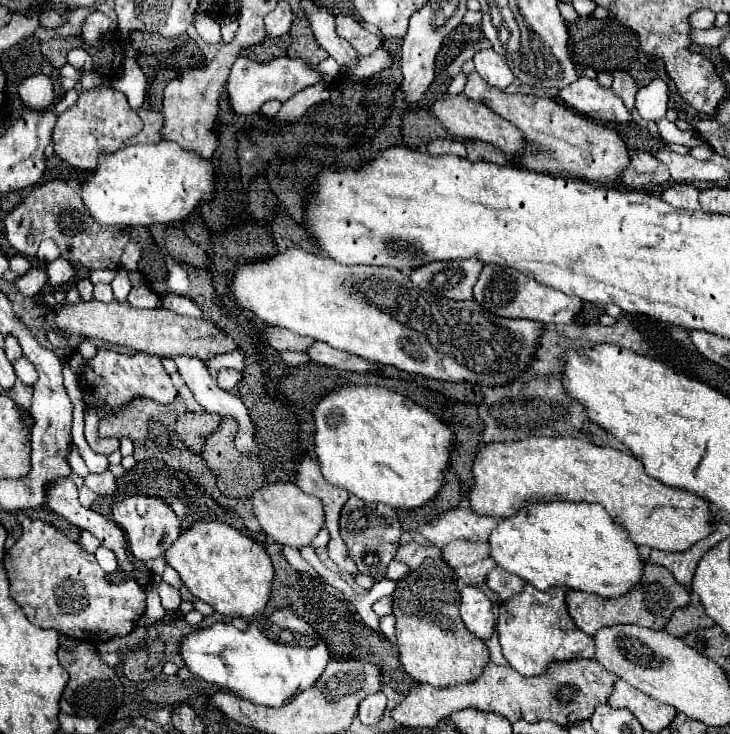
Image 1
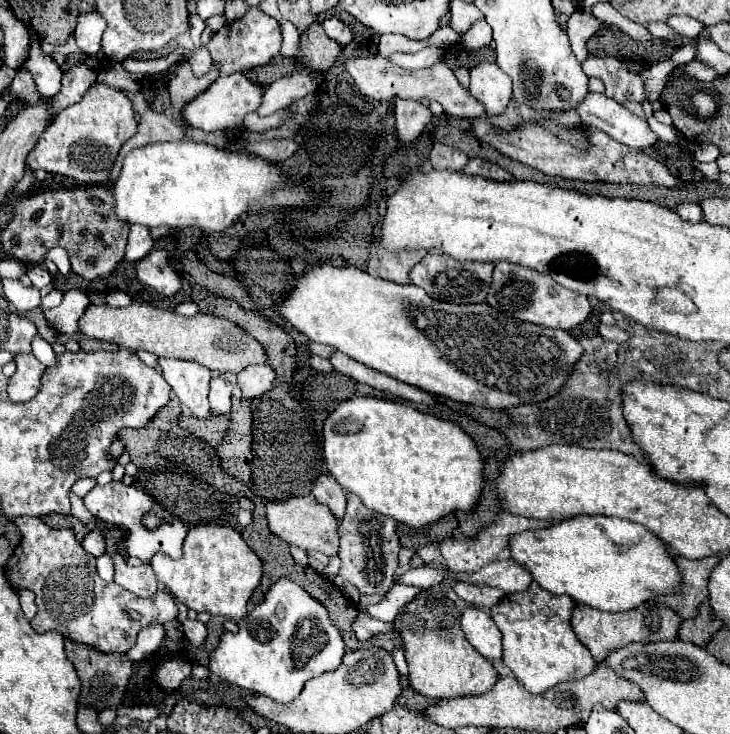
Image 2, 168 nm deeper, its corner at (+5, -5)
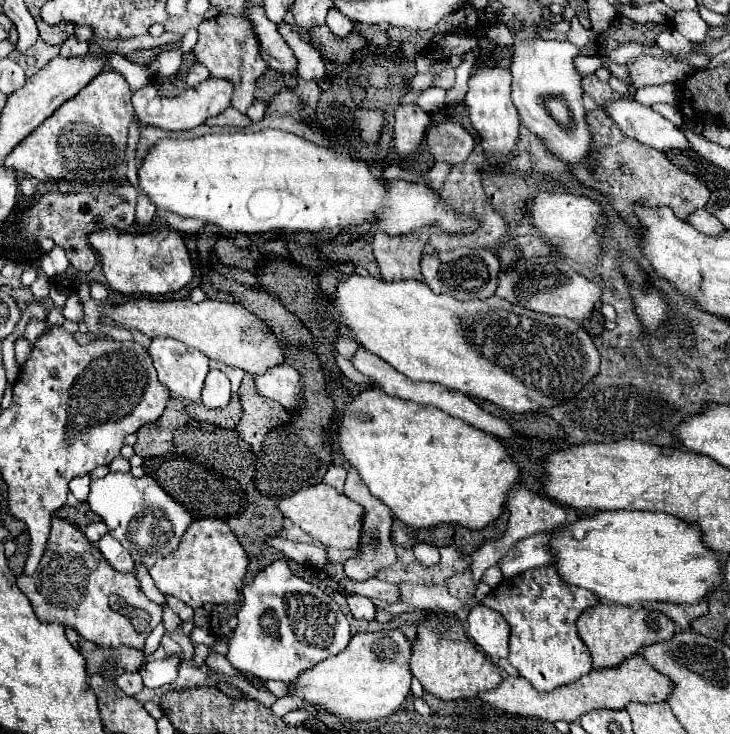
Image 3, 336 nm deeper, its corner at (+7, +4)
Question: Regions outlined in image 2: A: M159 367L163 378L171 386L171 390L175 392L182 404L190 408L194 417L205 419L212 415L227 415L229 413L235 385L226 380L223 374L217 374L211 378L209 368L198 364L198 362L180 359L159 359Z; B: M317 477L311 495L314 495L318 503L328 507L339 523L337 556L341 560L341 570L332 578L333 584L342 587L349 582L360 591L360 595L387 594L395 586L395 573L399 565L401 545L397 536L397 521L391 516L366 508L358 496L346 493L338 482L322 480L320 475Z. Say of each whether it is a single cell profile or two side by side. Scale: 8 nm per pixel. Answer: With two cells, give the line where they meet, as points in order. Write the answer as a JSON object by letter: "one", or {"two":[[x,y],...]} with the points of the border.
{"A":{"two":[[211,378],[208,382],[208,400],[212,414]]},"B":{"two":[[347,493],[344,515],[340,523]]}}

